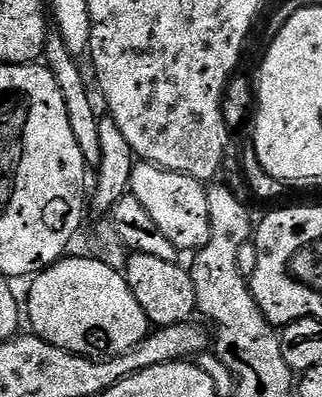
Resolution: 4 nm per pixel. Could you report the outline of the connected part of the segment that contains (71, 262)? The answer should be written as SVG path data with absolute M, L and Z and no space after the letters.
M67 255L43 269L29 285L30 298L24 301L24 313L30 316L31 330L69 353L95 359L115 357L136 347L151 332L150 321L136 303L125 276L94 256Z

